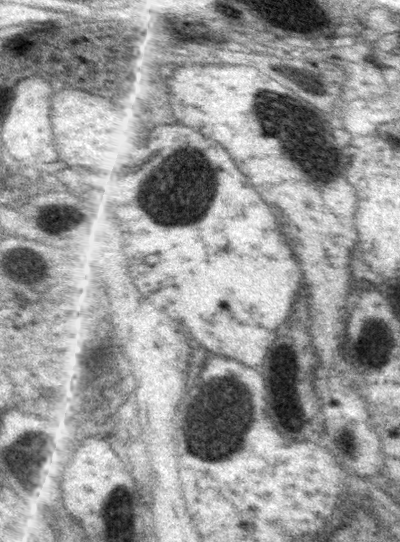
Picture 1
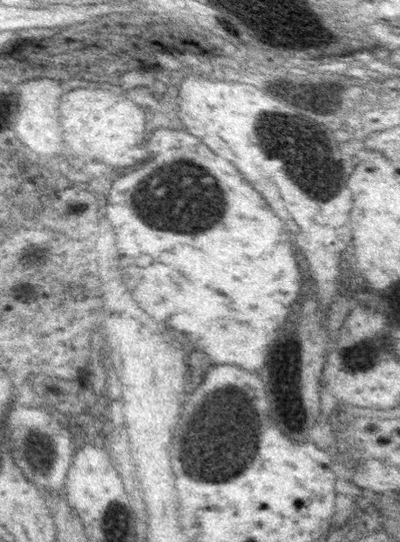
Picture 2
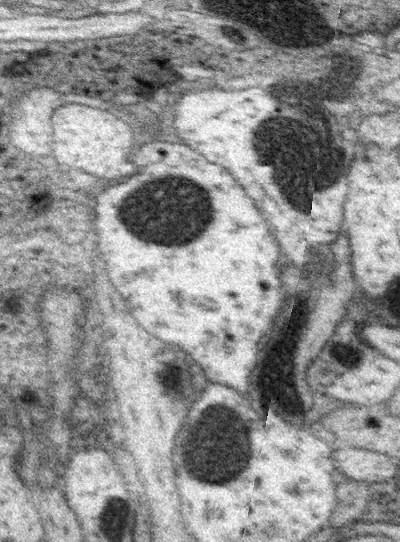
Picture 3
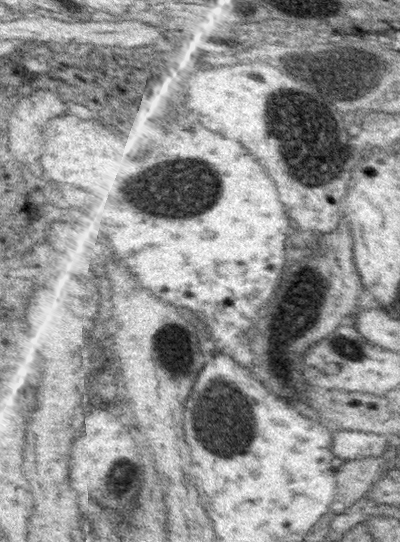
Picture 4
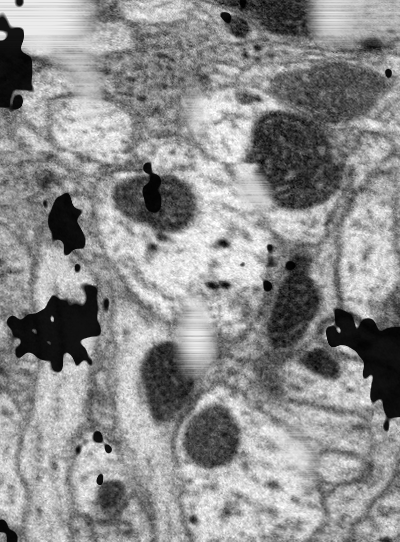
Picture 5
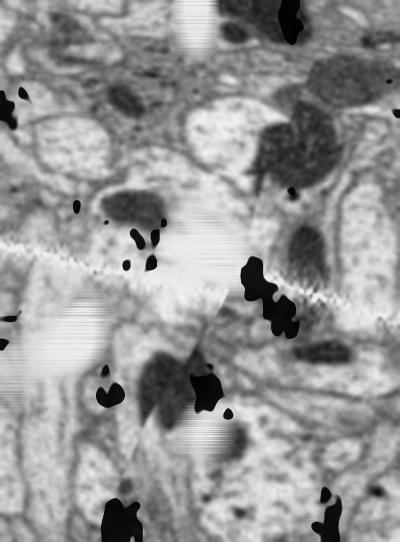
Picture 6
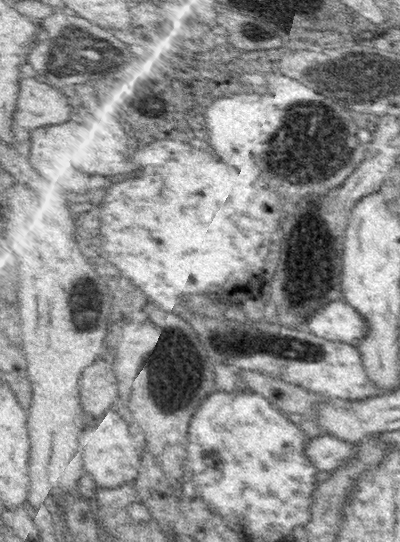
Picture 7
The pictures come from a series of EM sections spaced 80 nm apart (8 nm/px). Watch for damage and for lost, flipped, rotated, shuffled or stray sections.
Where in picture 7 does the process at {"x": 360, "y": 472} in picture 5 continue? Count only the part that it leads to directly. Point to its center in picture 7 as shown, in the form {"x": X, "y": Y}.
{"x": 328, "y": 453}

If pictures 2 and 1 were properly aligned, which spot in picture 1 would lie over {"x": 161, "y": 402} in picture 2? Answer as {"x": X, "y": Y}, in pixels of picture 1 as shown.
{"x": 167, "y": 386}

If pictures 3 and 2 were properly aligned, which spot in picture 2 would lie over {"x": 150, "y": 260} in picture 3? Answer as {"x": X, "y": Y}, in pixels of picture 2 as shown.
{"x": 155, "y": 246}

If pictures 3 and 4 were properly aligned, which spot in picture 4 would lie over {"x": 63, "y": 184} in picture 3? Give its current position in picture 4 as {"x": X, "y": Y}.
{"x": 54, "y": 199}

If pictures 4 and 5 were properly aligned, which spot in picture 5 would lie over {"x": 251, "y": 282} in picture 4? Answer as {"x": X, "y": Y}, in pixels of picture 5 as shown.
{"x": 246, "y": 303}

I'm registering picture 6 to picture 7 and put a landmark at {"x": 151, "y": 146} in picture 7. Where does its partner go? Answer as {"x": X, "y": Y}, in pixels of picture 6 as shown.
{"x": 132, "y": 152}

